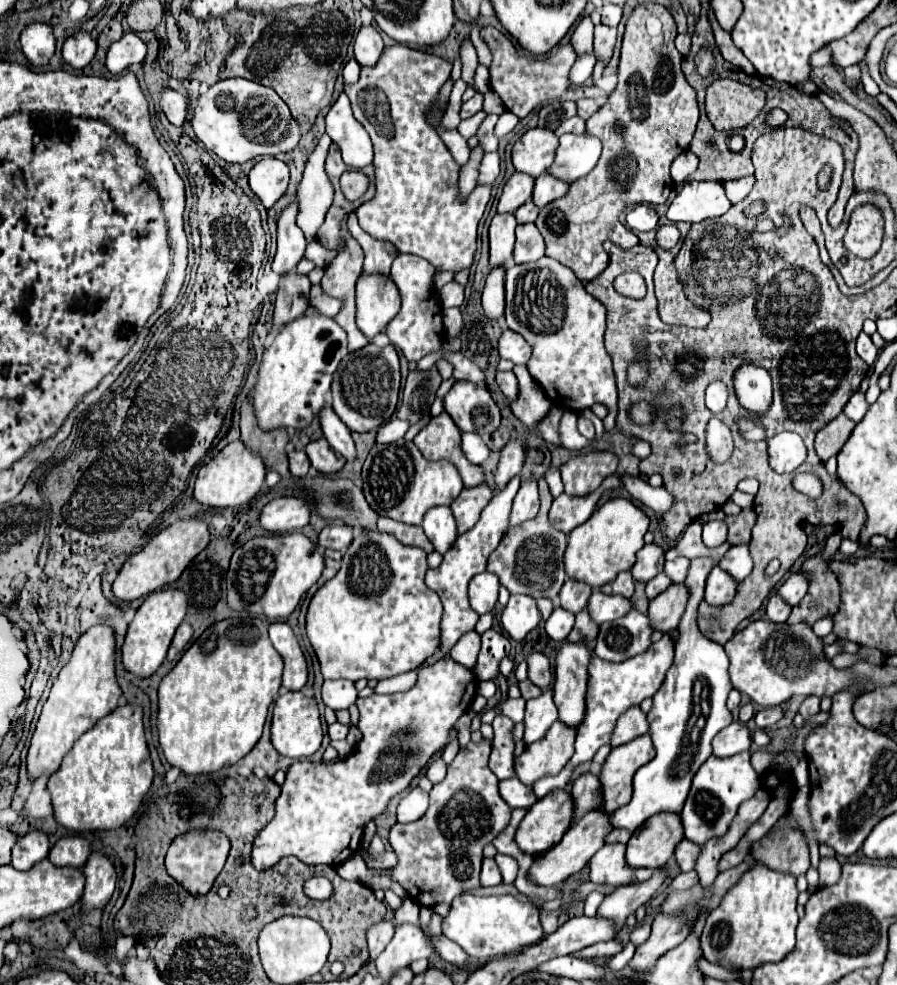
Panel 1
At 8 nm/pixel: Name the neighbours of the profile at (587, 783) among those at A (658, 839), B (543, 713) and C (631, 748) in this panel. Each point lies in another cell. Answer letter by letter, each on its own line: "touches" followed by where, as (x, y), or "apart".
A: apart
B: apart
C: touches (601, 791)

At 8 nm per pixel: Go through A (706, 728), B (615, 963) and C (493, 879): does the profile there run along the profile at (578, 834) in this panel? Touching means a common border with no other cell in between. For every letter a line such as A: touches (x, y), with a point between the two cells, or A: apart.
A: touches (611, 822)
B: apart
C: apart

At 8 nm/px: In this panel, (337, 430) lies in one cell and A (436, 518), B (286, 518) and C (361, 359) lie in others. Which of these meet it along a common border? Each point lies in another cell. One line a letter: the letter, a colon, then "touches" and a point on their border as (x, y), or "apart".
A: apart
B: apart
C: touches (339, 417)

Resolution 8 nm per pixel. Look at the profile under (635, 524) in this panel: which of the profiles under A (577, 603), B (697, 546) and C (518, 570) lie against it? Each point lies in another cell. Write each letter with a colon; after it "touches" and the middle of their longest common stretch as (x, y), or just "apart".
A: touches (580, 581)
B: apart
C: touches (563, 556)

